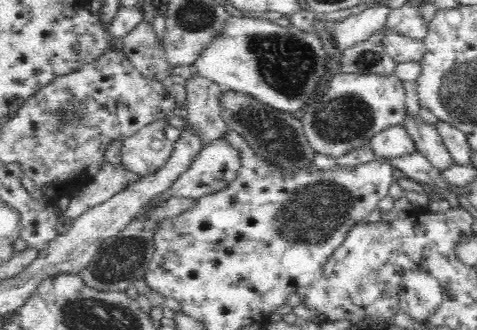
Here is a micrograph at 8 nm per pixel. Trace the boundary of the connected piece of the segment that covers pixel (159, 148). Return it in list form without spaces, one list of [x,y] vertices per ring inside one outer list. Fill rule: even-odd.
[[[165,119],[156,120],[124,139],[120,146],[124,168],[142,176],[160,172],[174,154],[175,142],[164,133],[167,125]]]

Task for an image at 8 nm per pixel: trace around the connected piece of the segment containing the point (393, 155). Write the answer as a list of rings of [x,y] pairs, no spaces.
[[[402,125],[388,127],[368,142],[369,149],[377,161],[394,160],[415,153],[413,138]]]

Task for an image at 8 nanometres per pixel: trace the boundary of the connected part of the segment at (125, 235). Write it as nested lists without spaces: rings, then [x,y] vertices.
[[[145,217],[134,220],[134,222],[129,222],[118,234],[105,238],[96,249],[92,260],[79,272],[82,282],[92,290],[125,293],[134,282],[142,280],[148,264],[154,257],[156,248],[154,236],[156,236],[156,232],[160,232],[160,224],[163,219]]]

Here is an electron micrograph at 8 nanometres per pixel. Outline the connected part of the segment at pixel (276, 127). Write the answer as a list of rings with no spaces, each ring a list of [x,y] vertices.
[[[228,89],[219,96],[220,117],[226,129],[232,129],[243,136],[253,155],[281,176],[294,176],[298,172],[308,172],[316,153],[305,144],[305,134],[300,120],[280,108],[274,108],[268,103],[246,92]]]

